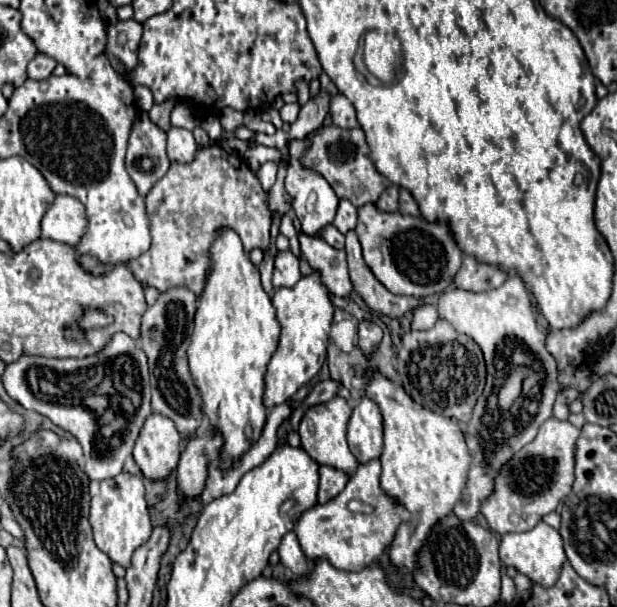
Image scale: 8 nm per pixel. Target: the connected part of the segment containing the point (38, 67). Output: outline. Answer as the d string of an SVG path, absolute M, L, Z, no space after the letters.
M37 53L31 63L27 65L27 75L29 79L47 79L51 75L51 71L55 69L55 59L51 59L49 55L43 55L43 53Z

